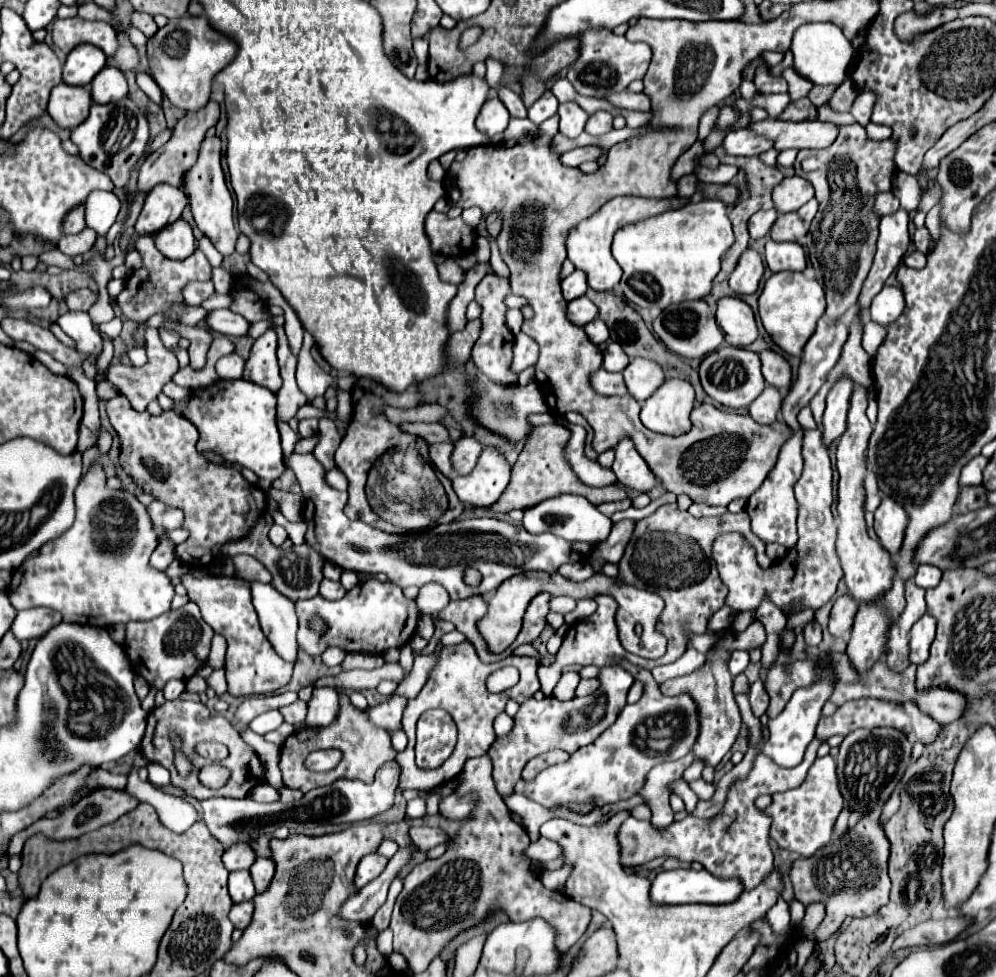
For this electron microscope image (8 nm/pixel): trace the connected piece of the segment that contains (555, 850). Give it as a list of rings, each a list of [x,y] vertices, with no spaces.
[[[540,838],[538,842],[532,842],[526,850],[526,856],[532,856],[532,860],[540,860],[540,862],[548,862],[548,860],[556,860],[558,856],[562,856],[562,848],[548,838]]]

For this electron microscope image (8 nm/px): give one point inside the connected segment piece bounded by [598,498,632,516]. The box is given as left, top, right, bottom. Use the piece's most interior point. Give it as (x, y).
(609, 508)

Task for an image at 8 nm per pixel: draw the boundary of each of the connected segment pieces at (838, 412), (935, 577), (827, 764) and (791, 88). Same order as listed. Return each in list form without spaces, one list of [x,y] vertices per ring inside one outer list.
[[[840,380],[826,398],[826,410],[822,416],[822,440],[826,448],[846,432],[846,412],[850,406],[852,388],[852,380]]]
[[[920,564],[918,572],[914,576],[914,582],[916,582],[916,586],[928,590],[928,588],[934,588],[940,582],[940,578],[942,578],[942,570],[940,568],[936,568],[932,564]]]
[[[816,758],[816,762],[808,770],[806,780],[798,788],[772,794],[772,804],[764,810],[764,814],[772,818],[770,838],[782,850],[792,850],[800,856],[812,856],[818,848],[826,846],[832,840],[832,828],[842,806],[844,802],[838,790],[834,758]]]
[[[793,67],[786,69],[782,77],[788,83],[788,93],[790,94],[791,102],[794,102],[808,95],[814,84],[797,74]]]

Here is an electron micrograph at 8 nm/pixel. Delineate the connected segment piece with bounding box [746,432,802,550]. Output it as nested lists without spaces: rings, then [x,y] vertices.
[[[802,432],[792,434],[792,438],[782,446],[778,460],[770,474],[766,476],[764,484],[748,498],[746,512],[752,518],[752,530],[756,536],[760,536],[764,542],[778,542],[786,546],[788,550],[794,548],[798,542],[796,534],[796,516],[798,516],[798,502],[794,498],[794,484],[802,474]]]

